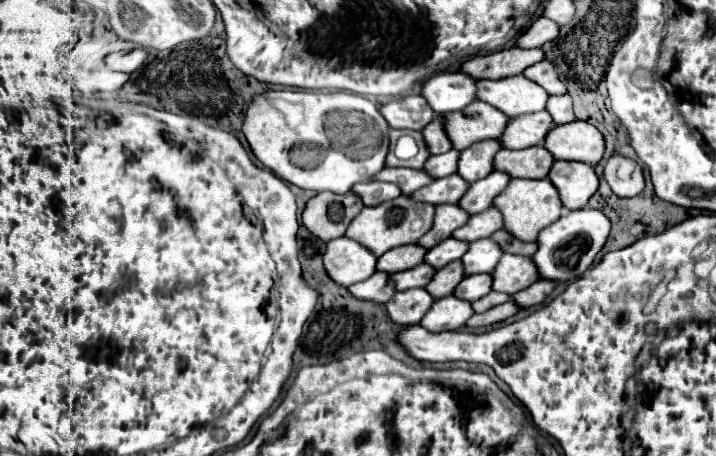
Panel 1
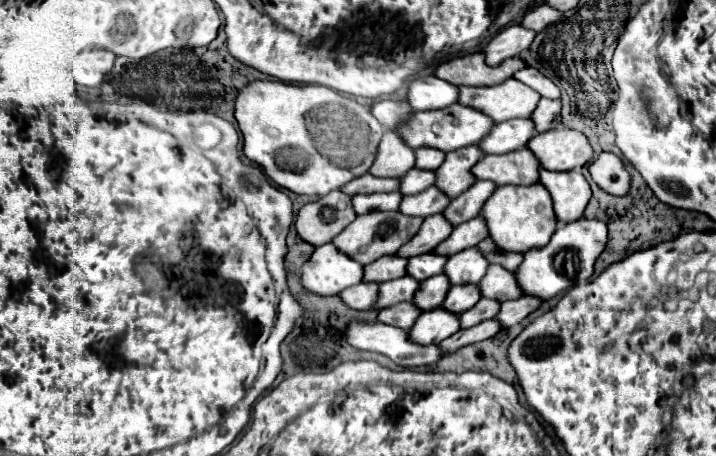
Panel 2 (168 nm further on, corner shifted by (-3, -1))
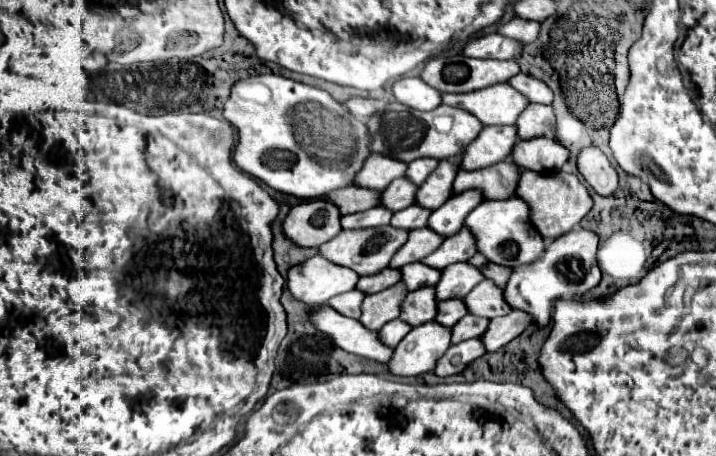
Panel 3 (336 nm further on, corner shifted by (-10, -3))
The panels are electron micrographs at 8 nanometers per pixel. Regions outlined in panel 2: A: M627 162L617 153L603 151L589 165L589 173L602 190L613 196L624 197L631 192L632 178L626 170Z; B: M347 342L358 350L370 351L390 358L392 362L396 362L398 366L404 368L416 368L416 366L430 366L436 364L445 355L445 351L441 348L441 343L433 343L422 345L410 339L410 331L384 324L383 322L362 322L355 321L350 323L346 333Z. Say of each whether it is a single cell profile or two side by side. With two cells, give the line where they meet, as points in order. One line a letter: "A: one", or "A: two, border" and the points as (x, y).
A: one
B: one

